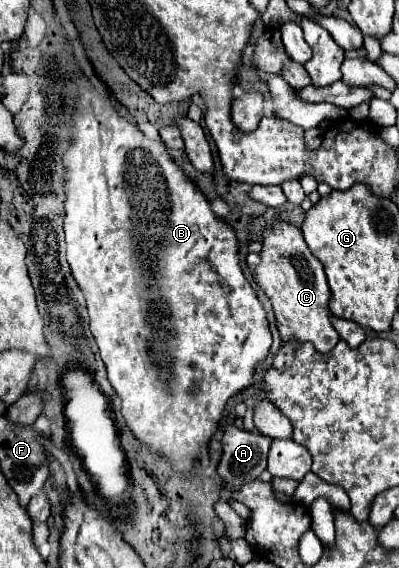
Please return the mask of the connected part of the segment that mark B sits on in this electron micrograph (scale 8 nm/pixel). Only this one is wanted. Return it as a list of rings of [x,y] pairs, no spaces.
[[[80,75],[78,81],[80,95],[76,99],[76,115],[74,115],[74,133],[72,133],[72,145],[64,153],[64,167],[66,167],[66,219],[64,219],[64,233],[66,233],[66,257],[72,269],[74,279],[78,281],[90,315],[90,331],[98,343],[100,357],[108,371],[108,381],[116,389],[116,393],[122,399],[122,415],[134,433],[136,439],[146,443],[152,451],[158,451],[164,457],[170,457],[174,463],[174,469],[184,473],[192,467],[194,459],[200,455],[200,445],[208,445],[210,437],[214,435],[218,421],[222,417],[222,411],[226,407],[226,401],[236,395],[240,389],[252,385],[254,367],[258,361],[262,361],[268,355],[268,349],[272,345],[272,335],[268,329],[266,313],[242,275],[240,269],[240,257],[238,257],[238,243],[232,227],[228,227],[222,219],[218,219],[212,209],[208,207],[206,197],[198,191],[194,183],[188,183],[182,169],[176,167],[176,163],[168,157],[166,147],[162,143],[150,141],[136,125],[126,121],[116,107],[90,83],[88,77]]]

